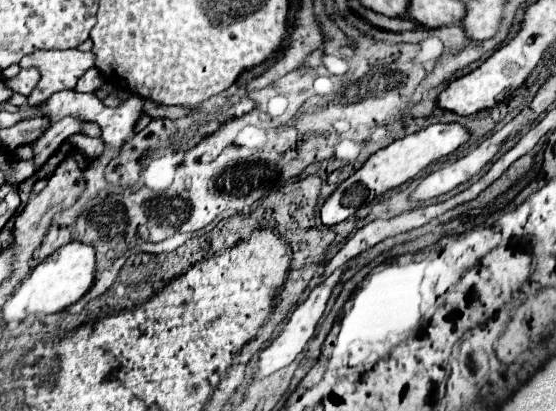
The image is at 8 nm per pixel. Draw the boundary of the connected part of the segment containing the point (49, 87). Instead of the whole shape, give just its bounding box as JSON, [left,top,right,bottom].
[19,50,95,106]

